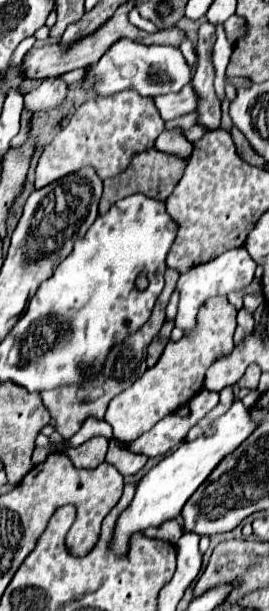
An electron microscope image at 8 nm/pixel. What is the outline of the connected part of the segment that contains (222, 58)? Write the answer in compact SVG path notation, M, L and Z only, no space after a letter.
M223 24L215 25L216 41L212 52L212 62L215 69L214 88L220 100L225 97L225 74L230 61L233 46L227 41Z

